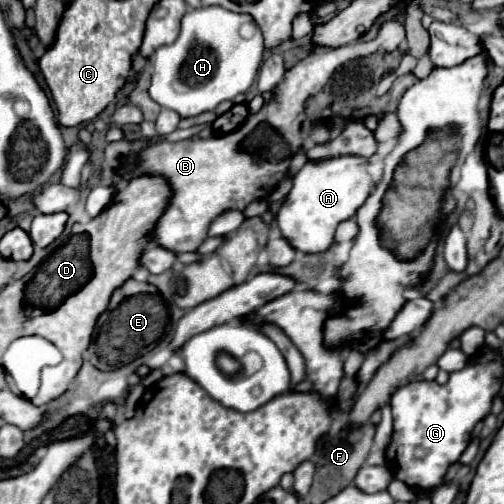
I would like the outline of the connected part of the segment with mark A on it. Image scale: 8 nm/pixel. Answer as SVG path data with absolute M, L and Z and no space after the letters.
M343 154L317 162L307 160L307 164L293 176L293 188L277 214L277 226L295 250L323 252L333 244L337 224L355 218L371 190L373 180L367 172L367 158L363 156Z

